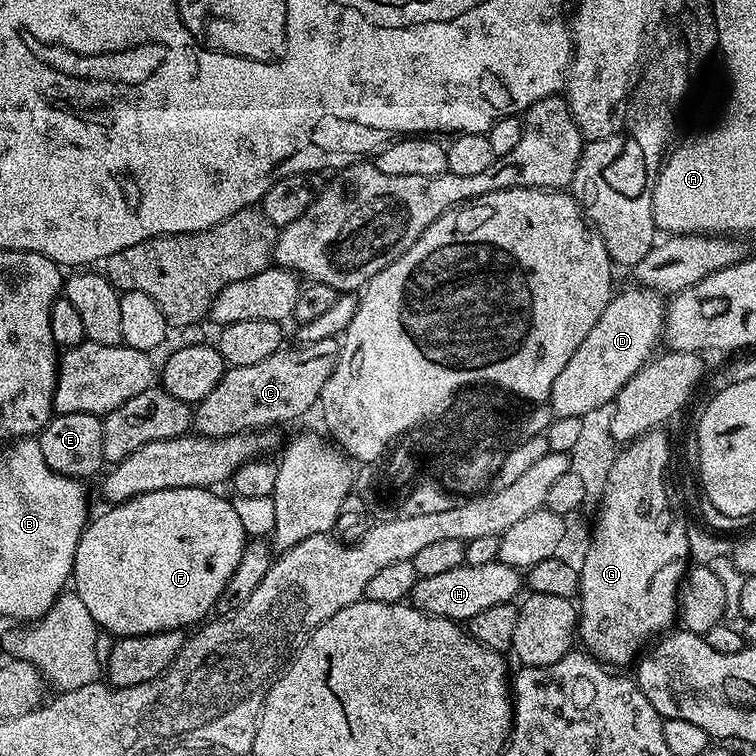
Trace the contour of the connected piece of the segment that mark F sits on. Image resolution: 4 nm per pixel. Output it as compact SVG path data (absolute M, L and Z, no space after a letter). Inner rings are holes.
M206 488L154 490L111 505L109 512L89 523L74 554L70 580L97 628L113 632L116 638L169 632L175 628L188 630L215 609L226 582L230 582L230 574L234 574L242 559L246 543L238 510L234 510L229 497L218 493Z

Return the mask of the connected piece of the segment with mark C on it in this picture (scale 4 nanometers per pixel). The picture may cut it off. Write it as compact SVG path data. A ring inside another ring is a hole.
M333 338L300 344L296 348L281 347L270 358L254 366L228 368L224 377L194 408L194 428L201 436L233 436L239 432L268 430L271 424L296 420L317 407L322 386L330 378L340 357L341 341Z

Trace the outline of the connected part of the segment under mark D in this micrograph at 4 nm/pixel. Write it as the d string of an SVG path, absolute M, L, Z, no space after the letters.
M633 289L617 291L613 295L606 310L602 310L602 318L594 322L582 346L574 350L562 374L554 378L554 386L546 401L553 417L588 418L591 412L598 411L603 404L604 407L611 405L618 390L622 390L622 386L634 378L637 370L653 359L657 351L656 343L659 345L664 335L666 300L661 293Z

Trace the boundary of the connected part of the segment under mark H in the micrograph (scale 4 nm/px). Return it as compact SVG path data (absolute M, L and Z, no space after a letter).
M497 559L482 566L470 566L464 563L442 574L419 577L412 591L410 603L413 608L418 608L431 616L466 622L474 618L474 614L482 614L482 610L487 610L489 606L513 603L517 599L515 596L521 595L520 584L522 588L521 569L501 564Z

